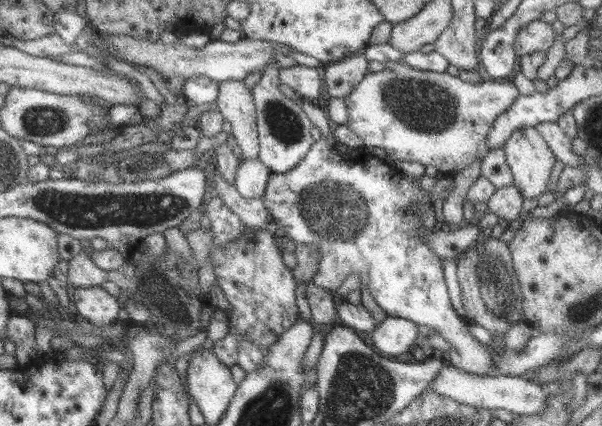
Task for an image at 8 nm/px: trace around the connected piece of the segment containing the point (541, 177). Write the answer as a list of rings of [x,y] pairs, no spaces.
[[[526,127],[512,132],[502,149],[520,196],[529,199],[543,194],[555,159],[537,129]]]

